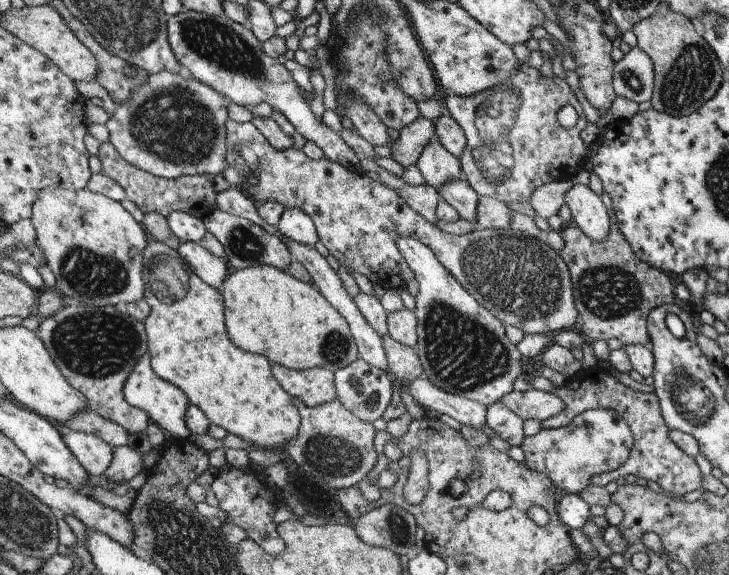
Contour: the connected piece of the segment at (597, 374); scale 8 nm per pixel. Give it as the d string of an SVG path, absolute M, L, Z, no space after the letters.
M598 365L581 370L571 377L555 392L566 406L560 414L542 421L542 428L557 429L570 424L576 416L590 409L608 409L618 413L628 424L633 436L633 447L630 450L628 460L616 470L607 473L600 473L591 478L592 484L599 487L616 486L626 476L646 478L659 484L665 494L669 496L683 496L690 491L698 492L702 489L703 474L698 464L689 454L680 450L674 441L669 437L669 426L664 420L658 402L658 395L653 392L639 392L619 383L609 370Z

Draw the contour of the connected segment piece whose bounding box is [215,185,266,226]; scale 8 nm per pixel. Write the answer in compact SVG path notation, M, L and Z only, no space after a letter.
M239 185L217 192L215 194L215 203L218 209L251 220L258 226L266 224L266 221L257 211L258 204Z

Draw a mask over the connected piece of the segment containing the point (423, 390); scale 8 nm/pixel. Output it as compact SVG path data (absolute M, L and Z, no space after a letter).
M413 378L404 389L427 411L436 410L441 414L448 414L464 426L473 426L473 430L478 432L482 425L486 425L487 407L472 399L446 392L434 386L428 378Z

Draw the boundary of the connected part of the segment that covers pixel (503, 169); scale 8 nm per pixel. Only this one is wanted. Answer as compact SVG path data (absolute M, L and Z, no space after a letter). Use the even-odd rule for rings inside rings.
M523 64L498 86L468 96L449 93L442 100L445 111L464 131L467 141L459 156L461 170L479 197L490 197L504 204L528 202L535 188L555 180L572 178L584 170L589 146L582 141L580 132L586 128L587 121L578 98L563 78L556 75L546 77L538 69ZM566 104L573 106L578 113L577 124L572 129L562 127L556 117L558 110Z

